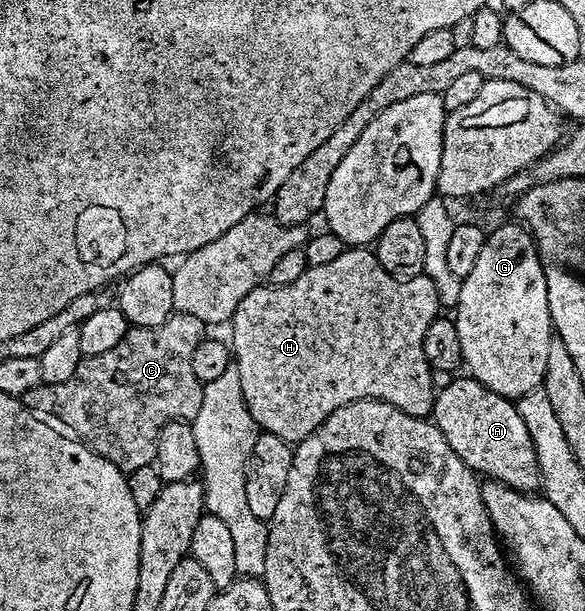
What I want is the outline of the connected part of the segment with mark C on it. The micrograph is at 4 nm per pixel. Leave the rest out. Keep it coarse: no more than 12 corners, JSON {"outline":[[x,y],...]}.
{"outline":[[205,325],[128,327],[24,408],[129,474],[193,422]]}

